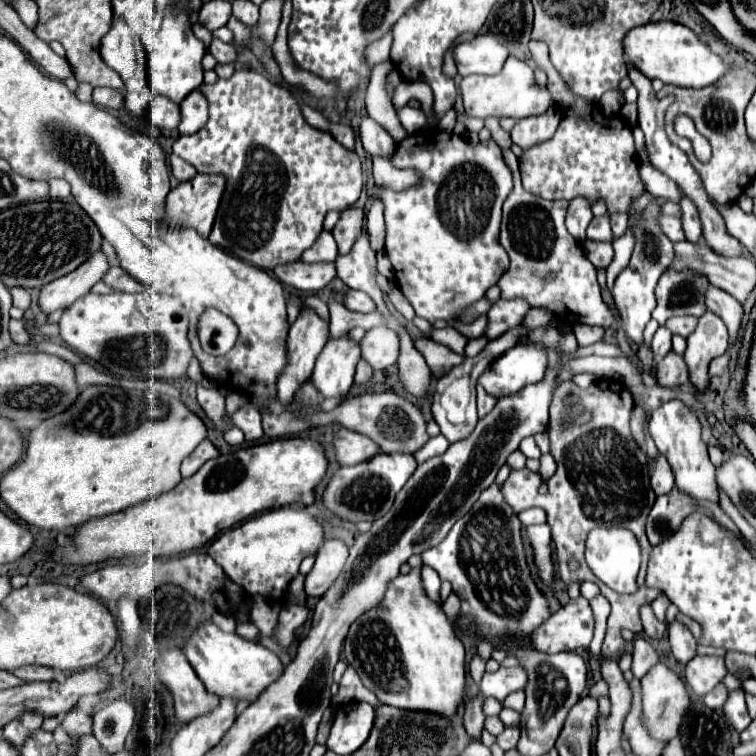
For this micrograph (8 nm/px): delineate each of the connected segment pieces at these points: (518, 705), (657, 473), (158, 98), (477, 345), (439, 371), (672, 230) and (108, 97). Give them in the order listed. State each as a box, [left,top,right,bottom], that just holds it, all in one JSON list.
[[505,691,525,711],[651,457,673,495],[147,93,181,129],[465,335,487,357],[413,335,465,377],[657,203,685,241],[93,87,123,109]]

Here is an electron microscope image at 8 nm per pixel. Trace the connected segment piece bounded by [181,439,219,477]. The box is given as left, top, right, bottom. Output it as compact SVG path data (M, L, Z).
M203 439L203 441L197 445L197 449L183 461L183 465L181 465L181 475L183 475L183 477L193 475L205 461L209 461L209 459L213 459L213 457L217 457L217 455L219 455L219 449L217 449L209 439Z

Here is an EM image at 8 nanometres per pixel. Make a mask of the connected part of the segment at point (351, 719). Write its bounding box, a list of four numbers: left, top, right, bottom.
[327,703,375,755]

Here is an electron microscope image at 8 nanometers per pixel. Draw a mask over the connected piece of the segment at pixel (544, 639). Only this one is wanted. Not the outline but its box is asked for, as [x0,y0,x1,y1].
[537,597,595,651]

